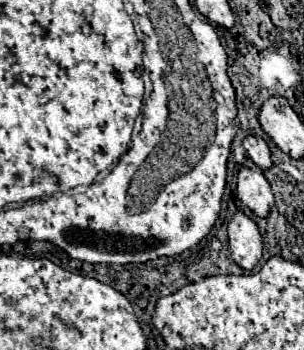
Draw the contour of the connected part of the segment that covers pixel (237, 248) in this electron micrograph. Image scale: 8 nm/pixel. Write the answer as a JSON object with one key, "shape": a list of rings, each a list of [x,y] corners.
{"shape":[[[240,209],[228,223],[228,241],[232,259],[246,271],[254,269],[262,257],[262,235],[254,219]]]}

